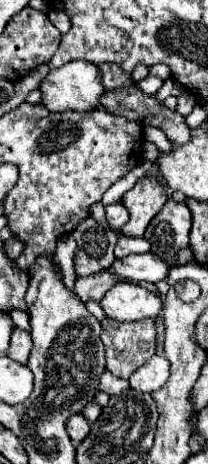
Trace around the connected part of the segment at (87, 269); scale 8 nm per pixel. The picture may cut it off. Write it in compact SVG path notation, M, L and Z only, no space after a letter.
M87 217L77 225L77 229L73 229L73 237L77 241L77 251L73 257L77 277L99 273L113 263L113 249L119 237L111 227Z

